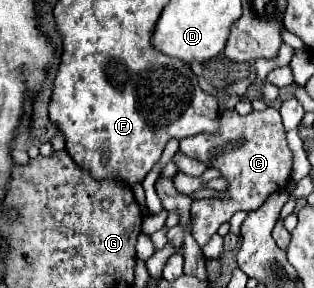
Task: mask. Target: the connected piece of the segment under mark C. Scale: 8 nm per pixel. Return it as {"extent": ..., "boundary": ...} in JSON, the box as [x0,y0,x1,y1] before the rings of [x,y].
{"extent":[178,108,292,246],"boundary":[[[266,108],[264,112],[250,112],[248,116],[240,116],[236,110],[224,110],[220,116],[218,134],[188,136],[180,140],[178,150],[220,170],[230,182],[230,198],[210,198],[192,202],[192,236],[200,246],[204,246],[218,232],[218,228],[232,218],[234,212],[252,212],[260,208],[272,192],[286,188],[292,172],[292,152],[286,142],[286,132],[280,114],[274,108]]]}

